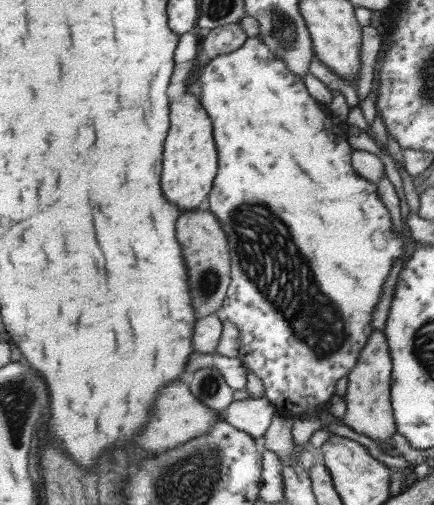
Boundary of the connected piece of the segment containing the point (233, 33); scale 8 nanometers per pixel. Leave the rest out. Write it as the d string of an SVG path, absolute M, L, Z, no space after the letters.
M238 23L216 27L202 40L202 46L208 58L206 64L218 55L226 55L241 49L248 39L248 35Z

